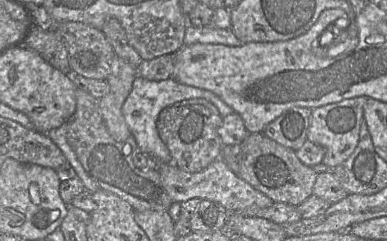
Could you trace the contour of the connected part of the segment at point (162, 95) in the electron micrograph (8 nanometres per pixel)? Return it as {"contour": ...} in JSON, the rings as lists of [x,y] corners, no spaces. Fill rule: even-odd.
{"contour":[[[136,76],[134,79],[130,94],[122,105],[122,114],[131,134],[136,140],[139,152],[147,155],[151,159],[151,164],[173,163],[170,151],[162,142],[157,131],[156,122],[160,111],[173,103],[192,98],[204,98],[211,102],[217,107],[223,118],[234,112],[230,106],[213,92],[180,83],[174,78],[152,81]]]}

